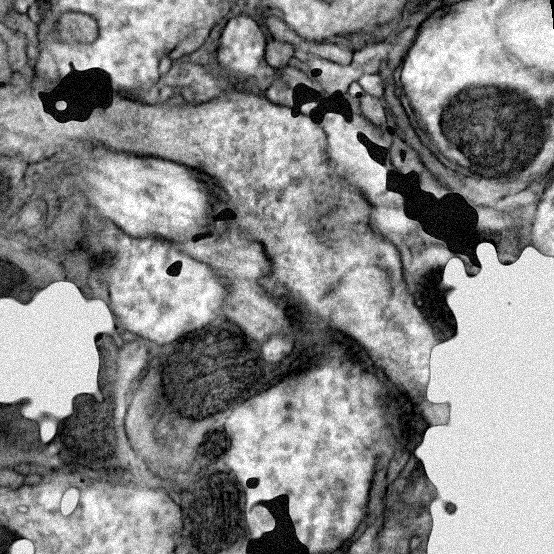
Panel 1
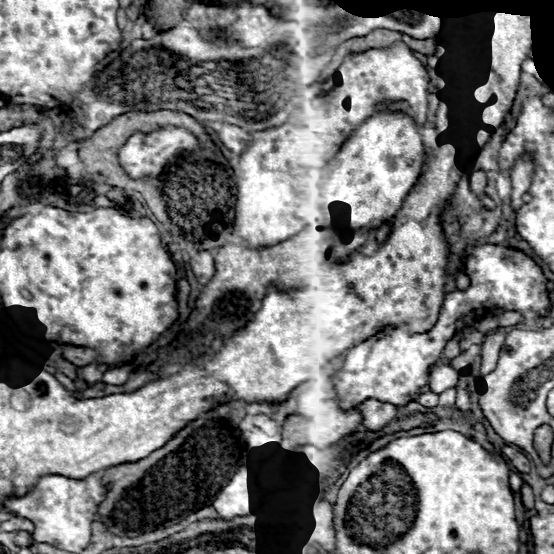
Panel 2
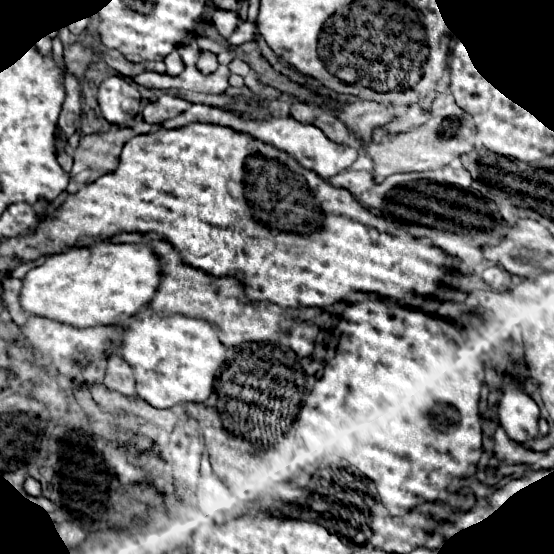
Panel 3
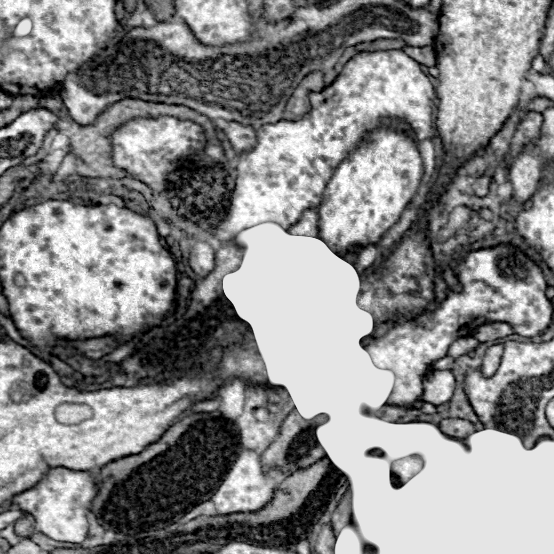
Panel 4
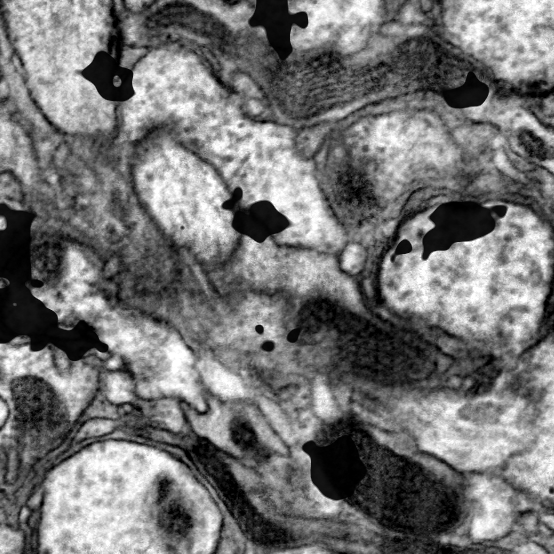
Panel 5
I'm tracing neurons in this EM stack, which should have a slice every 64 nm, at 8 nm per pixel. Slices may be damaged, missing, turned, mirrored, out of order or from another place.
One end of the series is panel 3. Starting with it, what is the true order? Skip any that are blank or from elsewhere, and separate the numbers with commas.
3, 1, 2, 4, 5

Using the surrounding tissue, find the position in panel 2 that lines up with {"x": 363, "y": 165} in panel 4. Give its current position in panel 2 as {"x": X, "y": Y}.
{"x": 363, "y": 157}

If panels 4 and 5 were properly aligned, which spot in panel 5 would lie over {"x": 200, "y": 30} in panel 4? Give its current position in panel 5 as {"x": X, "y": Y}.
{"x": 353, "y": 30}

